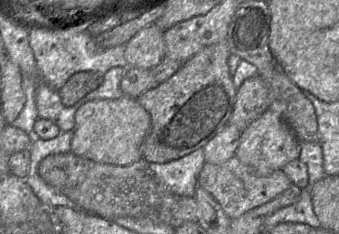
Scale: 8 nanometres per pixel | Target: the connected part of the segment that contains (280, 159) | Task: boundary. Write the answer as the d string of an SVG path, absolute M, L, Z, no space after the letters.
M268 109L242 131L235 156L257 175L267 176L298 159L300 151L301 142L293 129L277 113Z

